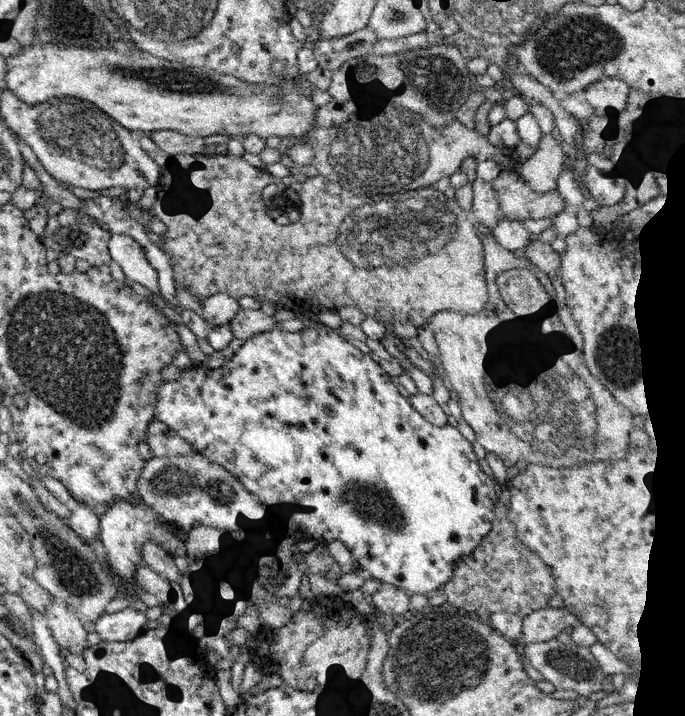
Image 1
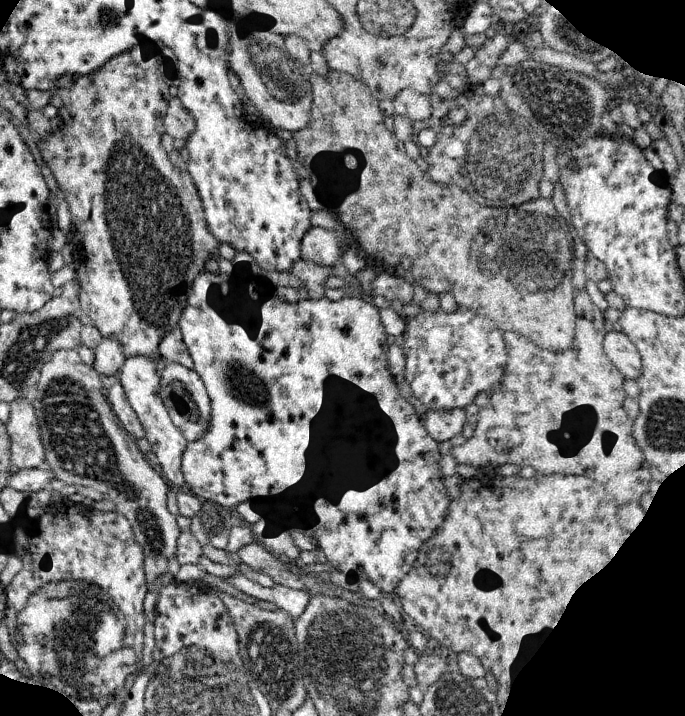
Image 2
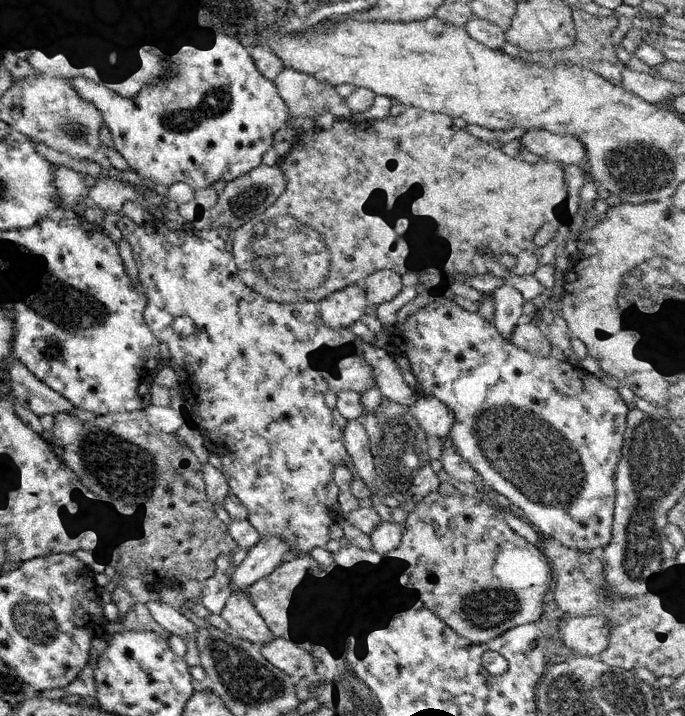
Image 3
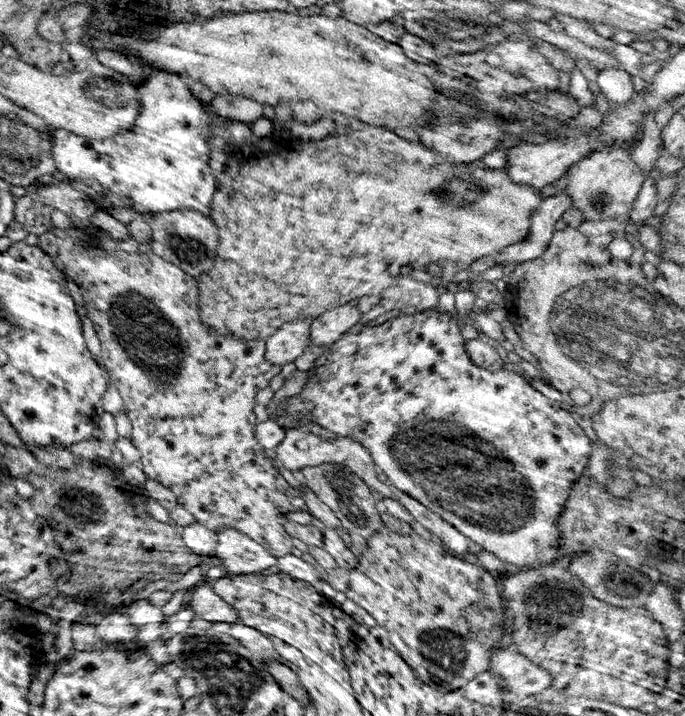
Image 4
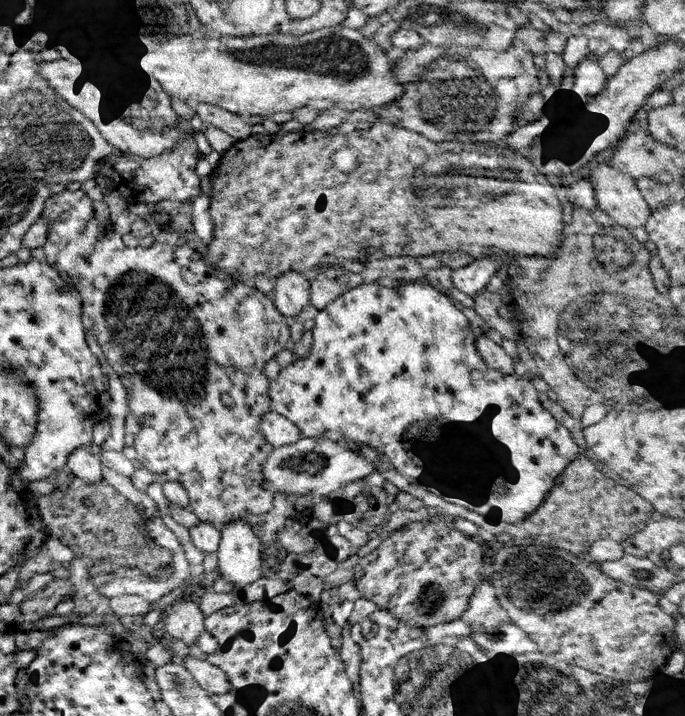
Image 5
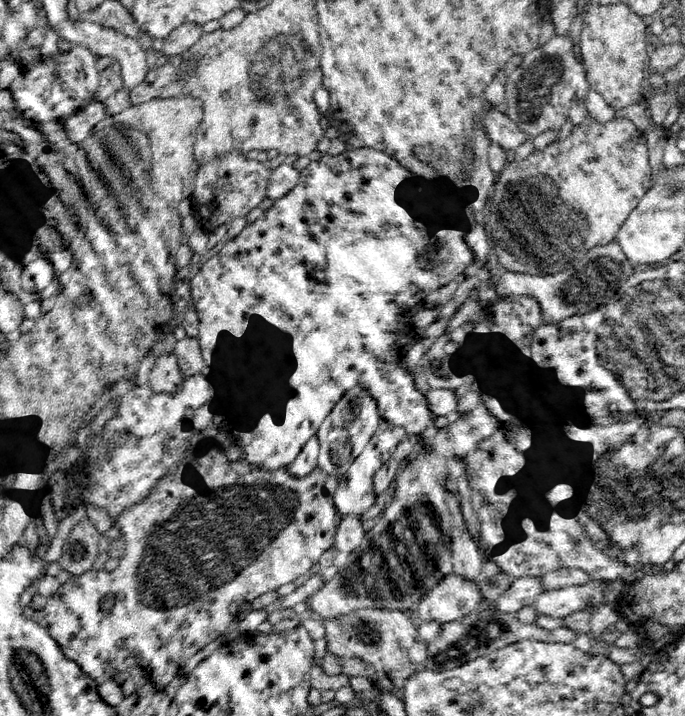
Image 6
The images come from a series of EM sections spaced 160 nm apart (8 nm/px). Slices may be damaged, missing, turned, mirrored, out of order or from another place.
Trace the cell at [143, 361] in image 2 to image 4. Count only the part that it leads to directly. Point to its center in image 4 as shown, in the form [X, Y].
[241, 554]

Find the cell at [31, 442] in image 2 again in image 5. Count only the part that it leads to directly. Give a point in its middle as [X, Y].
[183, 619]

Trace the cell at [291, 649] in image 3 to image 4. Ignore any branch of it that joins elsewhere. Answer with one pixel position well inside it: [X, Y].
[255, 643]

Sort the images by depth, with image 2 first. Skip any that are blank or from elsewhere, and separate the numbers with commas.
2, 6, 1, 5, 4, 3

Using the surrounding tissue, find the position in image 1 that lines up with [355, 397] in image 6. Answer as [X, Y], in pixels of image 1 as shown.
[218, 493]

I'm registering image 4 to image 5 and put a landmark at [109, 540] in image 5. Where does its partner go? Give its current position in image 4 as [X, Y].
[99, 539]

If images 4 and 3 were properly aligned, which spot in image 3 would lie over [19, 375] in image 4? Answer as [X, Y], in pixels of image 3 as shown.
[56, 343]

